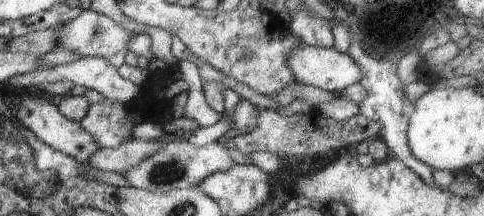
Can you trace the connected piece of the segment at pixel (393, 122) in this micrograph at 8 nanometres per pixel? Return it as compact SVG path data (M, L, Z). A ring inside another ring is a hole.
M349 42L346 50L352 57L352 60L360 66L362 76L358 78L358 84L364 87L364 98L357 104L358 113L366 117L368 120L376 121L381 124L380 136L389 150L389 155L400 160L406 168L410 168L426 186L434 186L433 168L430 168L424 162L420 162L408 148L408 139L406 138L407 126L413 104L404 96L402 84L398 81L398 77L394 73L397 61L390 62L388 60L376 60L372 56L368 56L365 48L362 48L358 42Z

